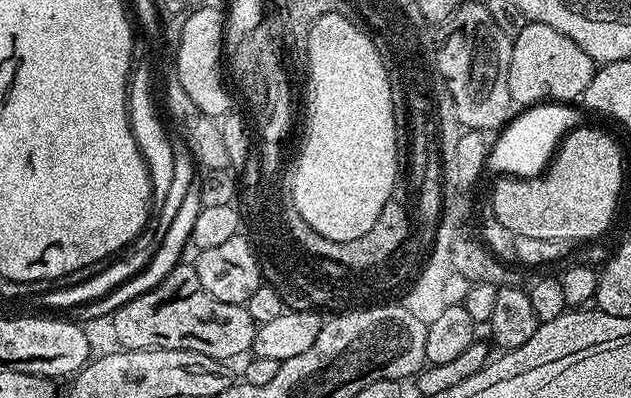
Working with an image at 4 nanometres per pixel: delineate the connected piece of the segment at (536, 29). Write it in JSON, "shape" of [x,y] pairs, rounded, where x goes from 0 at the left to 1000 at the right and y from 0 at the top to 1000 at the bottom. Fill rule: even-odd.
{"shape":[[[837,55],[827,80],[811,98],[811,128],[808,131],[807,166],[807,236],[813,259],[819,269],[832,271],[848,266],[851,259],[905,259],[913,246],[918,249],[926,234],[926,224],[935,211],[941,183],[941,158],[903,90],[891,90],[872,60],[853,60]]]}

